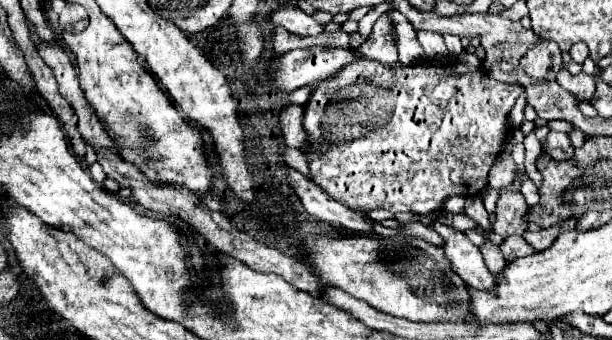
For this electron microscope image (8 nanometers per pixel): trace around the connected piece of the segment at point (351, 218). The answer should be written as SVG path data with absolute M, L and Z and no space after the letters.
M285 166L285 174L287 174L287 180L289 180L291 188L295 190L295 194L299 196L307 214L315 216L321 222L339 224L339 226L353 230L353 232L371 232L371 226L367 224L365 216L361 216L355 210L351 210L351 208L343 206L341 202L333 200L323 188L315 186L299 170Z

